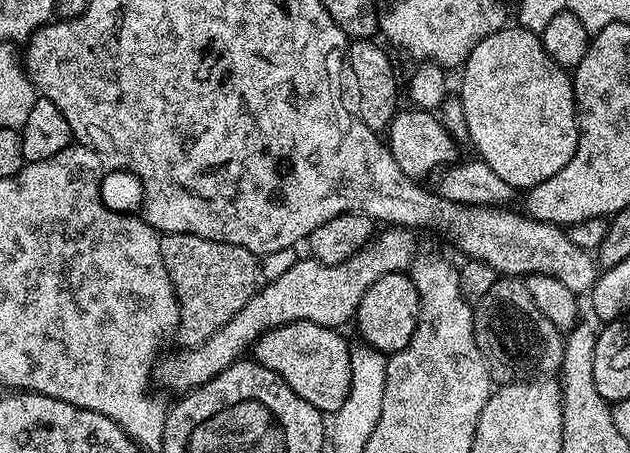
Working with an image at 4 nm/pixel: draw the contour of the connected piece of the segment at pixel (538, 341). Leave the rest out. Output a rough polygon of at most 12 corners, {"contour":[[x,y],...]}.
{"contour":[[499,278],[474,305],[496,385],[563,366],[564,337],[526,283]]}

